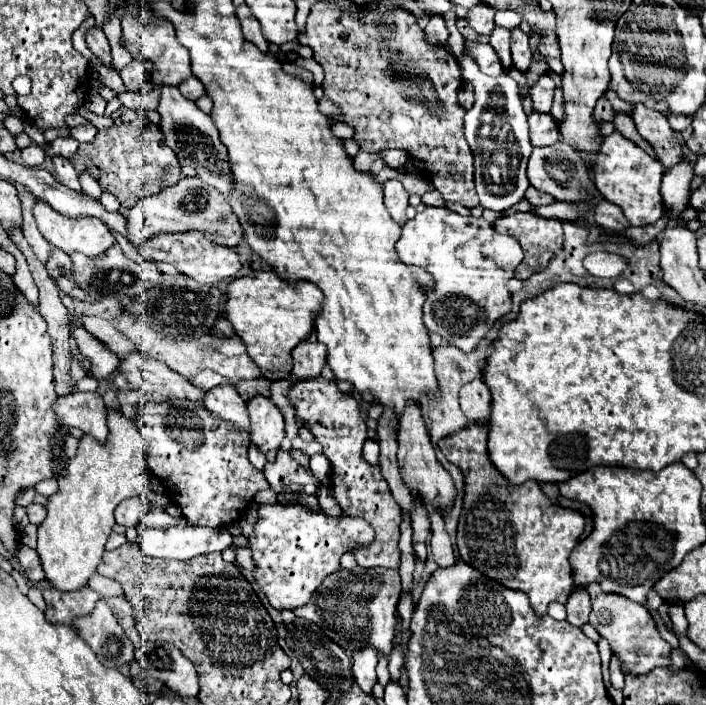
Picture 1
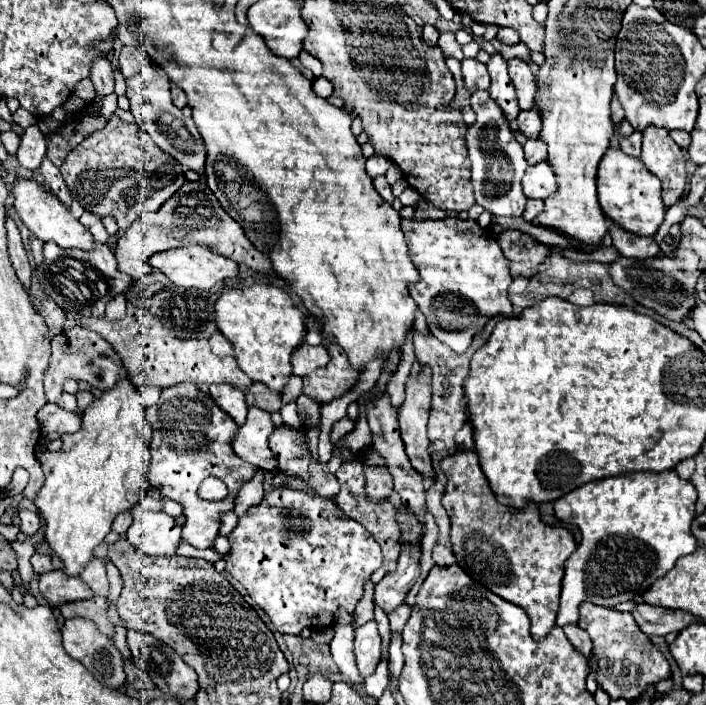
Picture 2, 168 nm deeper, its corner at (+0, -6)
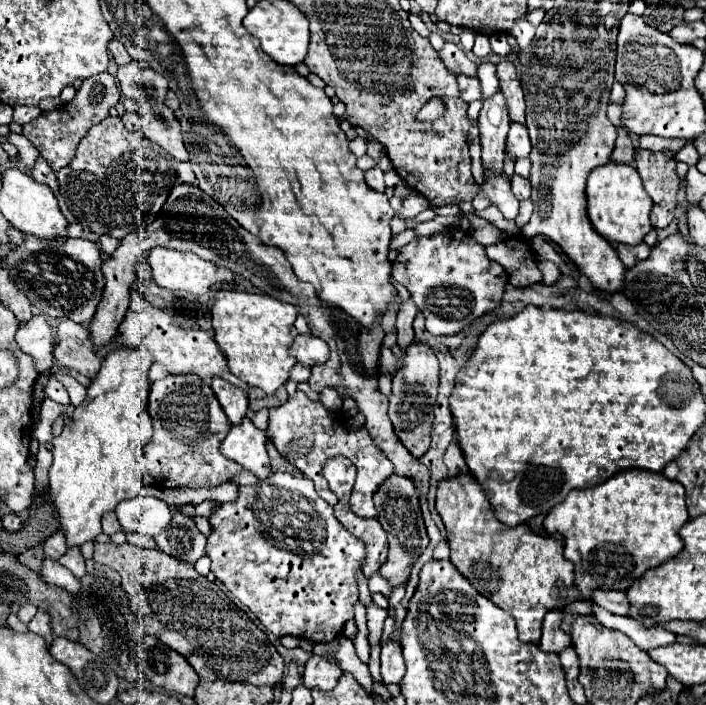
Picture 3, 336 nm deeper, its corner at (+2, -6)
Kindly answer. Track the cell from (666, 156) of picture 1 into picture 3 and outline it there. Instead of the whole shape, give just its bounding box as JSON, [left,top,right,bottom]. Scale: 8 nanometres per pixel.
[633,148,681,228]

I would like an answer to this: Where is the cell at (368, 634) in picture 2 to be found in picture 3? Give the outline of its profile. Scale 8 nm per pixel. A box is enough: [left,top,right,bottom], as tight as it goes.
[367,604,387,646]

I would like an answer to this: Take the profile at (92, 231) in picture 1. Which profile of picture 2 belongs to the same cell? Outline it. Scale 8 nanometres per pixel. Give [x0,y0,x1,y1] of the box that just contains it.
[13,178,93,250]

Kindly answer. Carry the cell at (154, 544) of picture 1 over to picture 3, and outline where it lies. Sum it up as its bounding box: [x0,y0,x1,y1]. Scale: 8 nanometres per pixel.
[115,496,173,536]

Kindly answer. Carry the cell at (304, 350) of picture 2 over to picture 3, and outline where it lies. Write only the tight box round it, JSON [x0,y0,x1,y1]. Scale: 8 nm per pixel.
[291,334,329,368]

